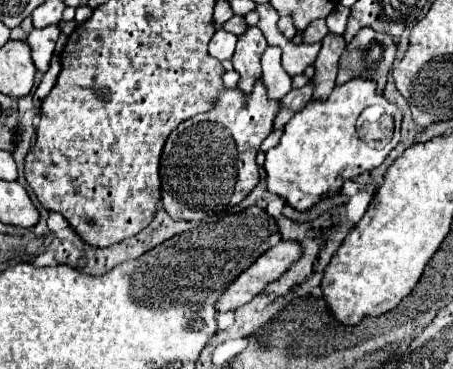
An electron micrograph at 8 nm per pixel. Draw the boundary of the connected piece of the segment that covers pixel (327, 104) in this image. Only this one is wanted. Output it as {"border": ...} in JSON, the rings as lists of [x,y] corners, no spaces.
{"border":[[[356,77],[344,85],[338,85],[328,99],[310,101],[288,121],[280,143],[266,153],[264,169],[268,175],[268,191],[284,197],[294,209],[306,211],[322,197],[336,193],[346,179],[378,167],[386,159],[386,155],[398,145],[398,141],[390,141],[382,151],[374,151],[364,141],[360,141],[356,133],[356,119],[368,105],[384,105],[384,109],[390,109],[398,127],[396,135],[400,133],[400,109],[376,91],[374,81],[366,77]]]}

